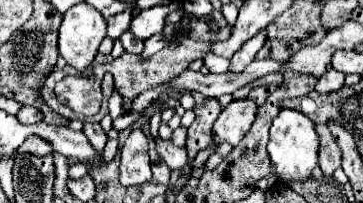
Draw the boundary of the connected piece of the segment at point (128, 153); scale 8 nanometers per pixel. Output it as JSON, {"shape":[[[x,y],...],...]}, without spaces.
{"shape":[[[133,130],[121,150],[119,182],[123,186],[139,186],[151,180],[151,166],[147,154],[147,136],[141,130]]]}

